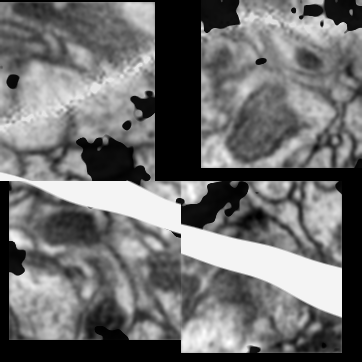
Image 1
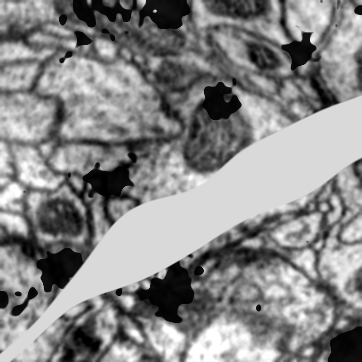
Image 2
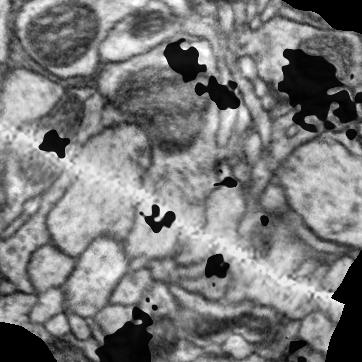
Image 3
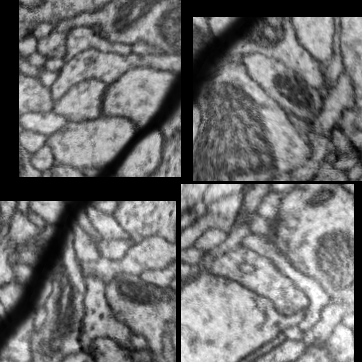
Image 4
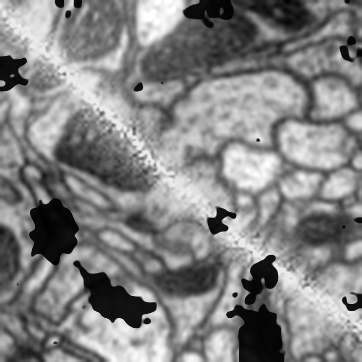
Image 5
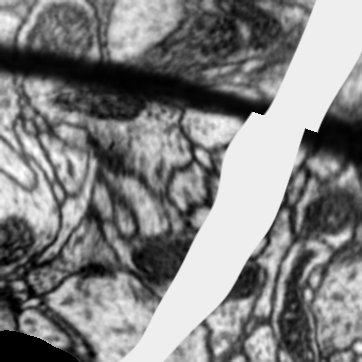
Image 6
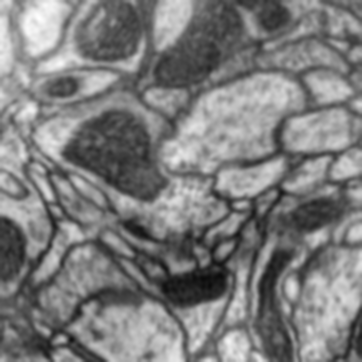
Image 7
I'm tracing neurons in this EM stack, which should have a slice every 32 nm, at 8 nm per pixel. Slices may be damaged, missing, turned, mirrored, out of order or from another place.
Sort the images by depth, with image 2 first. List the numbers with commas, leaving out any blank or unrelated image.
2, 1, 6, 7, 5, 4, 3

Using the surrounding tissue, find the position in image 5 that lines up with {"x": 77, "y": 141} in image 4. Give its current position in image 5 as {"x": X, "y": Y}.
{"x": 325, "y": 144}

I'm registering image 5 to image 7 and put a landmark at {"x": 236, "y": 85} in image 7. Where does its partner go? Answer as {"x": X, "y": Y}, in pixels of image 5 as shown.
{"x": 244, "y": 78}

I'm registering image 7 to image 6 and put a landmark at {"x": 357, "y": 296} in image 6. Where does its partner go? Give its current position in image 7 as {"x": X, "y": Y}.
{"x": 335, "y": 310}

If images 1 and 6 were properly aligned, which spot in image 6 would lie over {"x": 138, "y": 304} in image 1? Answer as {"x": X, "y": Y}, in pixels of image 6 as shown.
{"x": 268, "y": 309}

